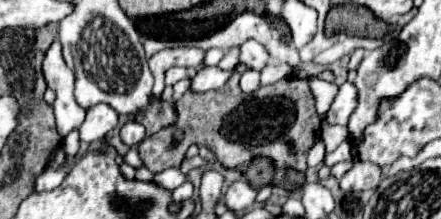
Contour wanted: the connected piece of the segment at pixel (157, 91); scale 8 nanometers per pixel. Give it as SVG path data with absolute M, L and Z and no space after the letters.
M167 48L159 50L149 58L149 68L155 76L153 96L159 98L165 88L165 72L173 66L193 66L197 68L203 62L203 52L197 48Z

